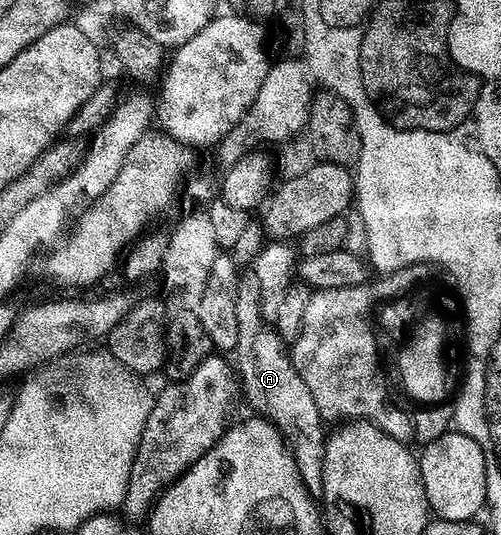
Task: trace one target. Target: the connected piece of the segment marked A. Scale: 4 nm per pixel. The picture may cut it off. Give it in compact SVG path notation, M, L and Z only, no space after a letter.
M252 267L239 270L236 297L236 321L239 338L234 350L234 363L239 375L243 398L250 403L257 416L262 416L285 438L310 496L321 498L323 491L323 459L326 454L328 435L322 419L309 394L304 379L296 371L293 356L277 330L266 320L260 303L260 279Z

